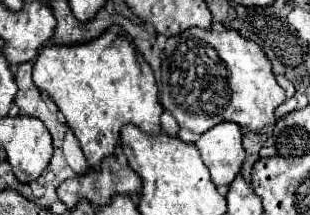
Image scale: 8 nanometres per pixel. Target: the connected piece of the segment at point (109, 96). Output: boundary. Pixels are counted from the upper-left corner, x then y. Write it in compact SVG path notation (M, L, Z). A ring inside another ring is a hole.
M113 25L97 39L85 43L47 43L39 49L33 61L33 83L39 87L39 91L53 97L55 105L61 109L69 127L77 135L87 163L95 169L99 169L103 157L113 155L113 147L117 145L119 131L125 123L137 123L137 127L151 135L161 131L159 117L163 107L159 103L153 71L143 71L135 53L135 45L127 39L127 35L121 33L119 27Z

